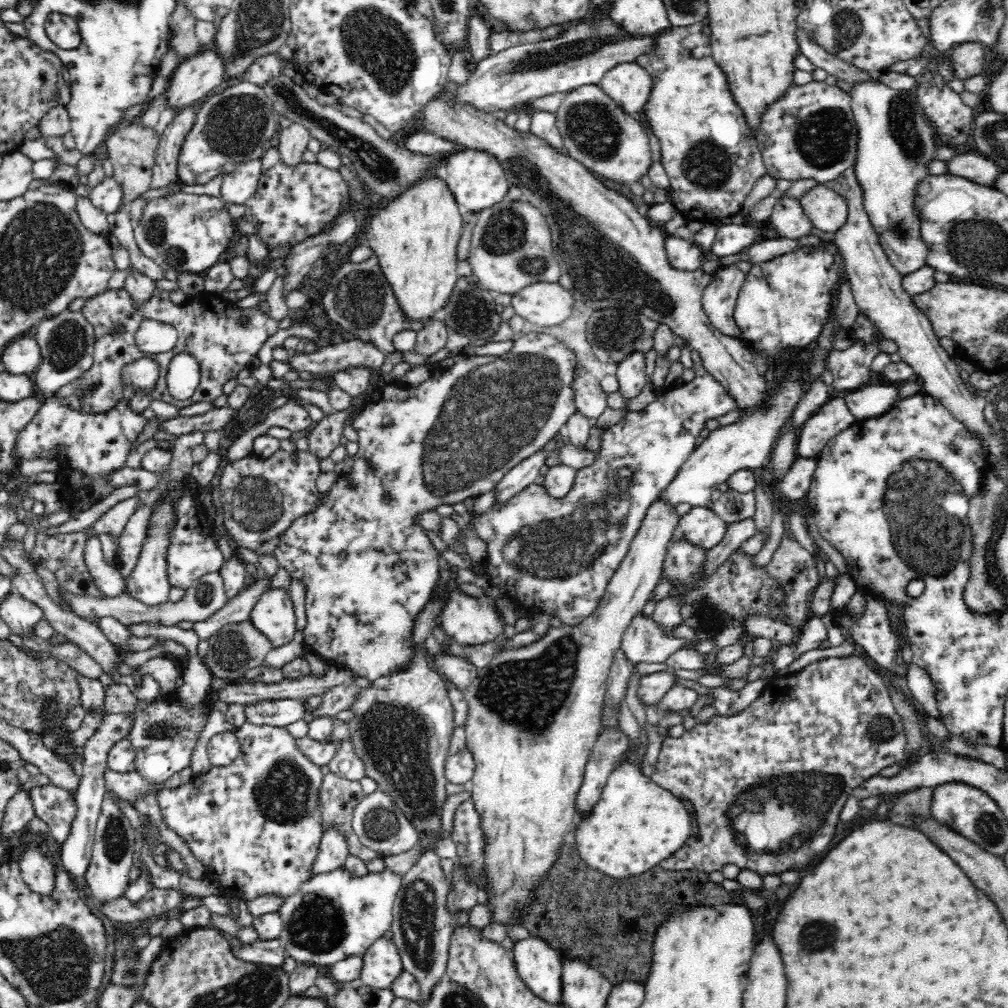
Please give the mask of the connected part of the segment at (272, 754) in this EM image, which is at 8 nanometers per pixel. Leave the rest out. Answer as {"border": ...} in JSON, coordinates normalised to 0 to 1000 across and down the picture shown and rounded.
{"border":[[[244,715],[237,720],[233,729],[237,732],[237,736],[239,737],[239,749],[230,758],[223,761],[210,761],[203,769],[197,771],[191,770],[189,775],[176,782],[163,782],[156,788],[156,795],[158,796],[163,815],[185,835],[185,839],[188,841],[190,849],[192,849],[200,859],[203,859],[205,863],[212,865],[212,869],[214,869],[214,873],[216,873],[215,875],[223,886],[233,888],[242,894],[250,893],[257,889],[274,890],[274,903],[261,907],[251,915],[251,920],[254,922],[257,933],[264,934],[277,931],[279,923],[281,922],[281,911],[277,906],[279,899],[286,894],[288,890],[295,889],[298,878],[312,867],[313,855],[321,828],[318,782],[322,769],[319,768],[319,760],[309,755],[309,752],[301,745],[300,741],[296,739],[296,732],[290,730],[283,720],[268,720],[266,717],[250,717]]]}

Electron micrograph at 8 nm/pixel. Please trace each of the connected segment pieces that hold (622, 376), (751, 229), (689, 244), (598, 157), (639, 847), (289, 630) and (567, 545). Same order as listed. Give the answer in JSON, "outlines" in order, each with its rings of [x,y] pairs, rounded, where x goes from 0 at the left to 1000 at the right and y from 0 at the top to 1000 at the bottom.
{"outlines":[[[[634,347],[627,348],[627,351],[609,363],[609,369],[618,394],[625,396],[635,391],[643,378],[640,350]]],[[[740,221],[716,223],[710,228],[704,248],[711,255],[730,252],[751,239],[751,231],[754,227],[755,225],[744,224]]],[[[661,233],[659,244],[663,258],[669,266],[689,269],[698,261],[695,245],[687,237]]],[[[580,82],[560,95],[551,112],[553,125],[565,156],[589,172],[616,182],[633,180],[646,163],[643,133],[632,115],[622,113],[591,82]]],[[[617,755],[605,768],[596,782],[595,794],[587,800],[587,804],[575,805],[571,814],[569,831],[571,845],[579,857],[607,871],[621,871],[627,867],[637,867],[645,863],[649,857],[663,851],[671,845],[684,829],[688,827],[685,807],[679,798],[665,785],[653,780],[646,771],[627,756]]],[[[271,583],[250,604],[250,617],[266,632],[272,642],[284,640],[294,629],[294,607],[288,583]]],[[[686,346],[686,350],[689,375],[666,386],[651,385],[648,399],[637,407],[622,409],[614,420],[603,424],[598,431],[596,451],[591,452],[587,462],[572,465],[569,482],[562,494],[547,493],[538,482],[528,479],[500,498],[492,495],[482,508],[474,512],[468,508],[467,526],[482,540],[484,548],[479,559],[482,571],[489,580],[500,584],[514,581],[520,590],[521,596],[517,600],[520,604],[535,603],[540,608],[551,609],[566,621],[576,619],[587,609],[596,597],[606,572],[622,552],[643,505],[686,453],[700,419],[710,417],[728,405],[718,383],[698,365],[694,350],[690,346]]]]}

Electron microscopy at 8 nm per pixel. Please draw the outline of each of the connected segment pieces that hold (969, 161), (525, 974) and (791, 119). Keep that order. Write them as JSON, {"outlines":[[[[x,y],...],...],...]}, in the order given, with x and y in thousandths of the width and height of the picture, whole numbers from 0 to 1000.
{"outlines":[[[[966,151],[944,155],[942,159],[938,159],[938,169],[942,173],[952,174],[976,184],[982,184],[991,171],[983,158]]],[[[528,929],[506,943],[516,970],[534,991],[549,997],[558,994],[560,951],[554,943]]],[[[806,80],[798,85],[789,85],[788,89],[782,93],[776,101],[772,101],[765,111],[758,116],[758,123],[754,126],[753,132],[749,137],[749,141],[755,150],[756,156],[762,170],[762,173],[771,179],[794,179],[794,178],[809,178],[811,181],[817,182],[827,179],[832,176],[839,167],[842,165],[848,165],[848,161],[851,157],[851,141],[852,141],[852,126],[849,120],[848,103],[845,98],[845,93],[837,91],[835,87],[821,85],[818,81]]]]}

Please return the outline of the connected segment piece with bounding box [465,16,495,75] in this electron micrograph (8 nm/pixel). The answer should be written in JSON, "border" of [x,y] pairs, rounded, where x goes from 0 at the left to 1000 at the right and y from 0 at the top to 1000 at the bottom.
{"border":[[[469,16],[464,21],[463,41],[466,46],[466,56],[464,63],[462,63],[462,71],[467,74],[472,64],[481,58],[488,56],[488,44],[486,44],[487,24],[480,22],[476,17]]]}

